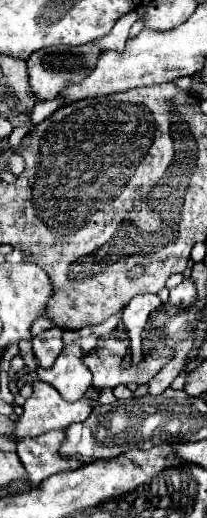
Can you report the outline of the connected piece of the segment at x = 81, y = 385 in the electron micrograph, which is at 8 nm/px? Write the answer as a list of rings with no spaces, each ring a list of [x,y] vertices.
[[[68,345],[58,355],[52,369],[38,367],[38,379],[58,389],[58,393],[68,401],[74,403],[78,397],[82,399],[84,393],[90,389],[92,373],[82,361],[84,351],[76,345]]]

